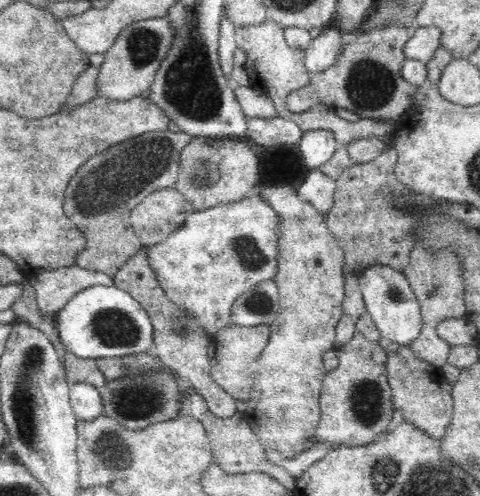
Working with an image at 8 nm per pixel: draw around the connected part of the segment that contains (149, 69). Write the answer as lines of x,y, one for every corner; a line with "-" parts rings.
166,16
142,19
124,27
115,43
104,53
105,61
99,67
97,75
97,95
125,103
149,89
173,43
173,33
175,28

